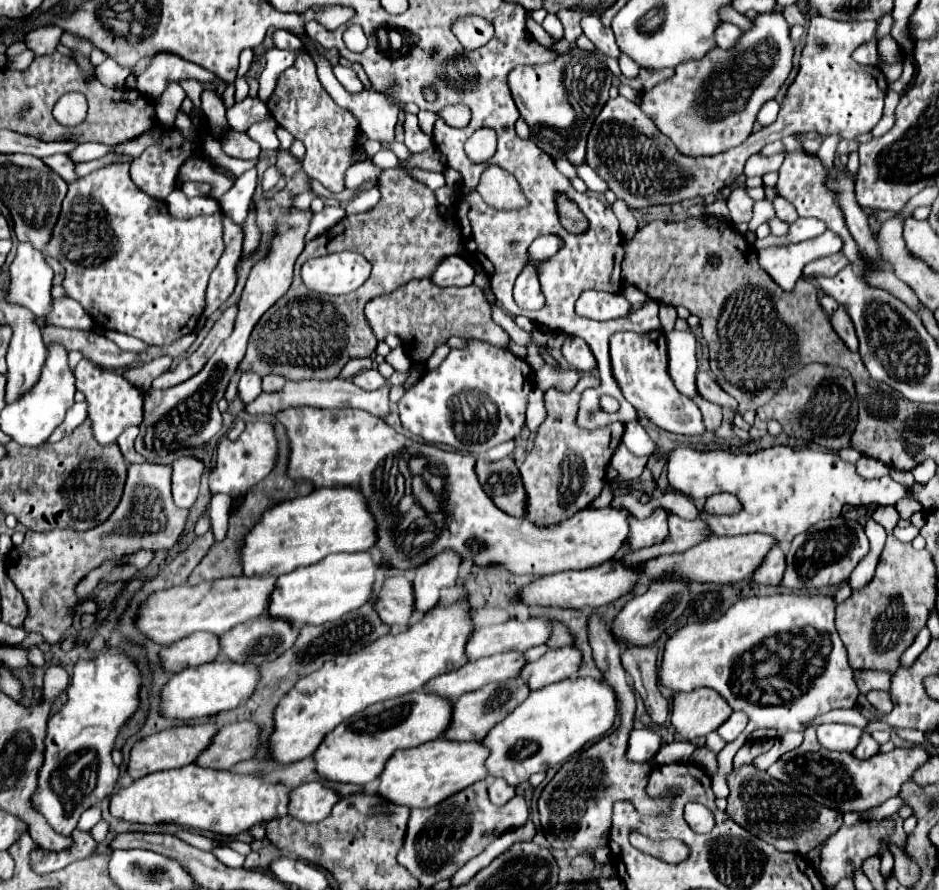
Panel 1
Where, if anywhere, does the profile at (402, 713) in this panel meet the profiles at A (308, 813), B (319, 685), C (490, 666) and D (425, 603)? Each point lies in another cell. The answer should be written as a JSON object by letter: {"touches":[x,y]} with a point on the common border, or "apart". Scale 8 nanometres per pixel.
{"A":{"touches":[323,780]},"B":{"touches":[362,710]},"C":{"touches":[438,694]},"D":"apart"}

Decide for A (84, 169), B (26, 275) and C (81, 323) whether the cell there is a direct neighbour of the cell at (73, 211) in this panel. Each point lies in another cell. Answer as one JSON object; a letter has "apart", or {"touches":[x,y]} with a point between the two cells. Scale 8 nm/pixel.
{"A":{"touches":[96,168]},"B":{"touches":[50,266]},"C":{"touches":[83,307]}}

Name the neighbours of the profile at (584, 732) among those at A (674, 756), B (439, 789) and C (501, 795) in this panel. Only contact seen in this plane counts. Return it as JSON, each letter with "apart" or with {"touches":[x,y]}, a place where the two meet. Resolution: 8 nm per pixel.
{"A":"apart","B":{"touches":[487,758]},"C":{"touches":[506,781]}}

